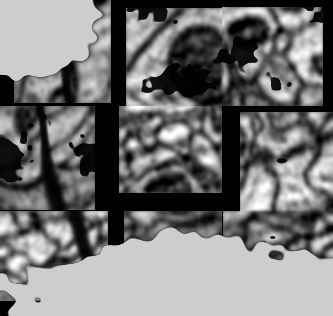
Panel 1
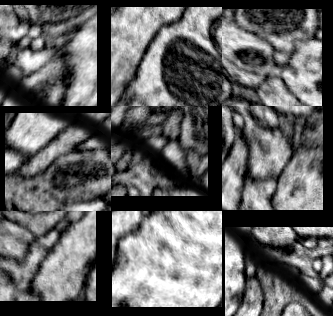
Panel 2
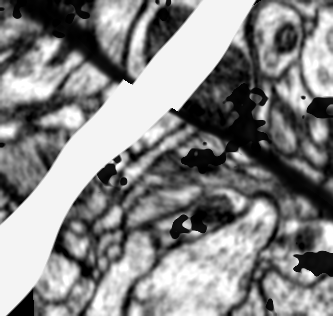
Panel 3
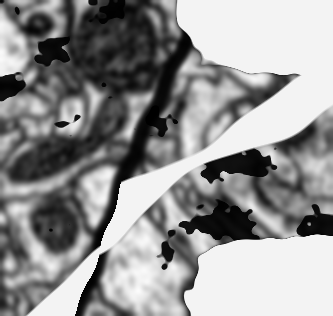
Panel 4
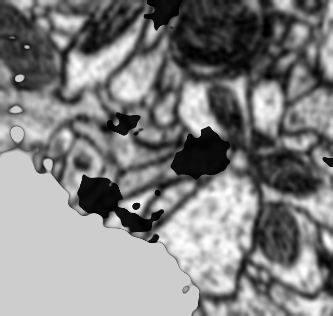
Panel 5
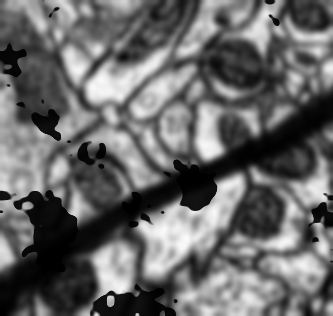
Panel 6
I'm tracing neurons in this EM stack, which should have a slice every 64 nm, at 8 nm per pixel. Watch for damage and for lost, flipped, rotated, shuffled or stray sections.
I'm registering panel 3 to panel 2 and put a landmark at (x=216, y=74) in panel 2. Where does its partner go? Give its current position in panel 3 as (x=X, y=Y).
(x=236, y=79)

